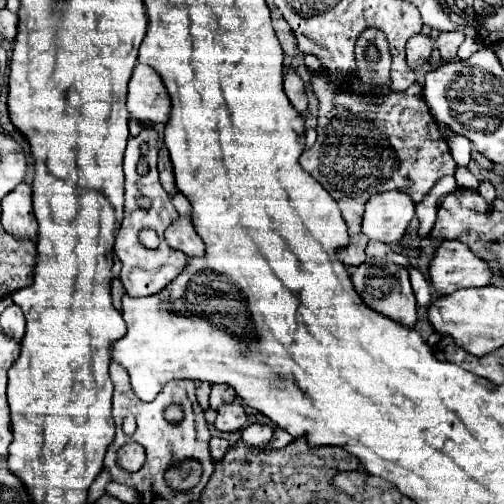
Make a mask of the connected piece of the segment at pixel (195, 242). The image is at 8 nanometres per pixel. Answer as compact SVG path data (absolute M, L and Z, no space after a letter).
M179 217L175 223L171 223L171 227L167 227L165 241L173 249L183 251L187 257L205 257L205 245L187 217Z

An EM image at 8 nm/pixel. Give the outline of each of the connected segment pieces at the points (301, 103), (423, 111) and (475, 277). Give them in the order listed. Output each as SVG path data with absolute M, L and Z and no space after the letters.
M289 71L285 73L285 93L291 101L291 105L295 107L297 113L305 113L307 111L307 91L305 91L305 85L301 81L301 77L297 77L297 73Z
M311 71L311 87L319 99L317 143L311 149L305 149L301 153L299 163L337 201L343 213L343 219L349 227L349 245L337 251L337 259L347 267L351 265L357 267L365 261L367 237L361 233L361 219L363 219L363 205L367 203L367 199L375 193L397 189L397 191L405 191L415 203L419 203L425 197L425 193L435 185L437 179L445 175L455 175L457 163L451 159L451 153L447 151L447 143L439 131L439 125L433 119L429 107L425 105L419 83L413 83L407 91L391 91L391 93L383 91L381 95L367 95L367 93L357 95L349 91L347 83L335 83L327 73Z
M443 243L429 263L429 277L431 285L441 295L451 295L465 287L491 285L487 263L469 247L463 247L463 243Z

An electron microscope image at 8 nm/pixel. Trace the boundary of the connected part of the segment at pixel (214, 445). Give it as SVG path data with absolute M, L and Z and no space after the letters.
M211 439L211 455L213 455L213 459L215 461L219 461L225 453L227 453L227 449L229 449L229 441L225 441L225 439Z

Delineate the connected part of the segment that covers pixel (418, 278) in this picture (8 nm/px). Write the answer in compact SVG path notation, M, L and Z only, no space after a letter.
M411 269L411 285L417 297L417 305L419 307L429 307L431 305L431 287L429 281L423 277L423 273L419 273L417 269Z

